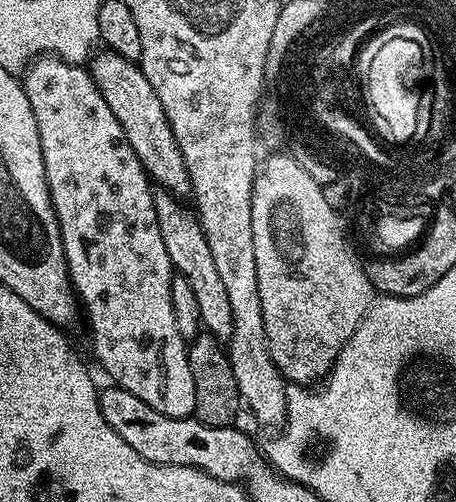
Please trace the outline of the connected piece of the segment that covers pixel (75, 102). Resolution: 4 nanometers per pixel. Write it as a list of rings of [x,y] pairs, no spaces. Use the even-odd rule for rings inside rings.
[[[40,56],[23,69],[22,83],[26,90],[26,98],[30,98],[34,118],[38,122],[42,162],[46,166],[46,182],[62,234],[62,246],[68,263],[68,279],[72,281],[72,289],[76,292],[82,305],[82,312],[86,320],[88,316],[88,328],[92,331],[93,354],[100,359],[101,366],[116,379],[113,381],[119,387],[130,390],[130,394],[134,394],[134,398],[142,398],[142,402],[146,402],[146,406],[179,420],[191,417],[196,410],[194,406],[194,378],[190,374],[186,342],[182,338],[182,334],[178,334],[178,329],[174,327],[174,306],[170,306],[170,282],[174,275],[174,269],[170,262],[170,254],[166,254],[166,245],[162,242],[162,234],[158,230],[156,196],[148,173],[144,171],[138,154],[134,154],[134,150],[126,142],[126,134],[122,130],[122,126],[118,126],[118,118],[114,118],[110,106],[106,106],[106,98],[102,98],[91,71],[87,67],[68,64],[56,56]]]

